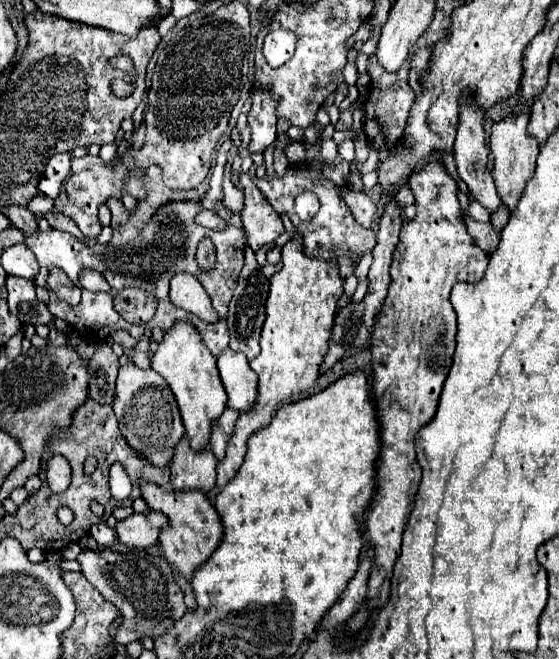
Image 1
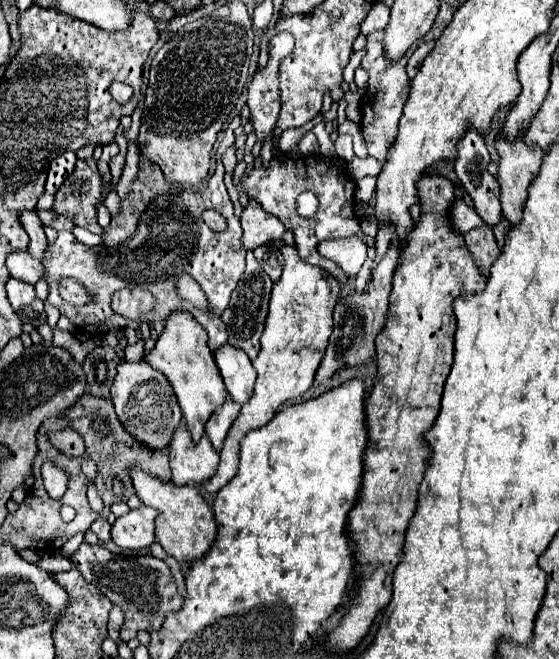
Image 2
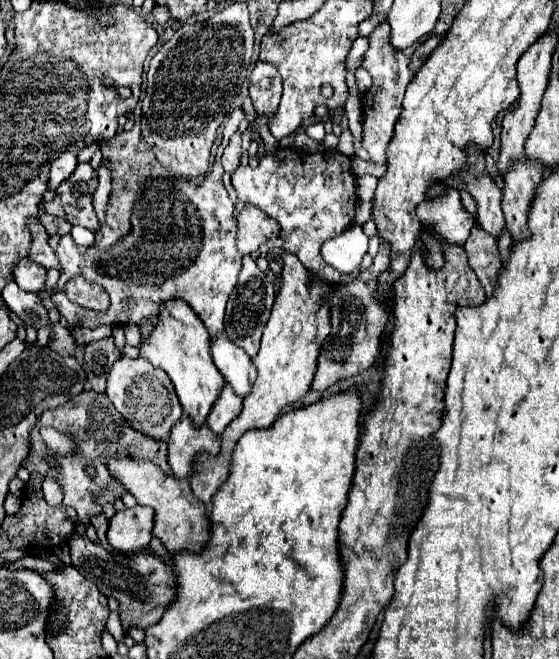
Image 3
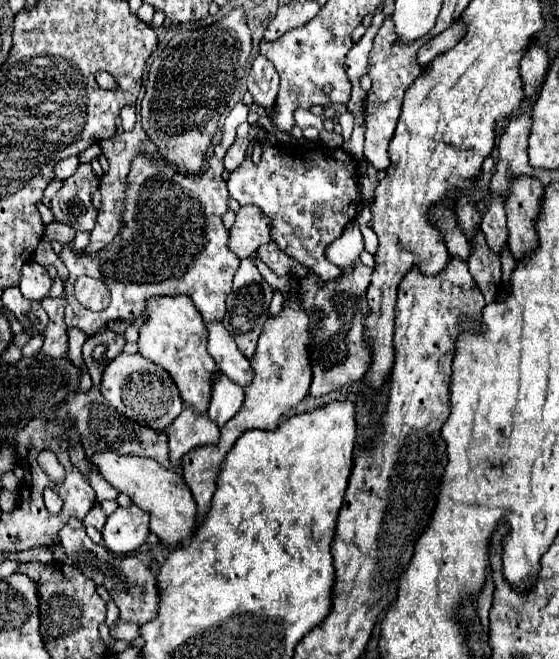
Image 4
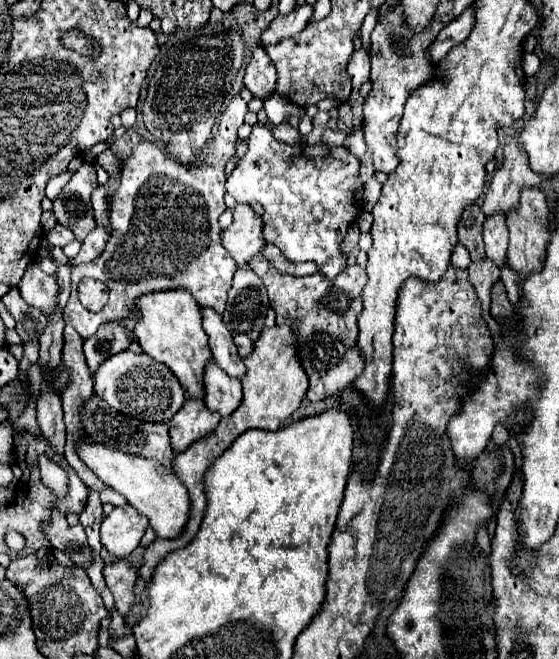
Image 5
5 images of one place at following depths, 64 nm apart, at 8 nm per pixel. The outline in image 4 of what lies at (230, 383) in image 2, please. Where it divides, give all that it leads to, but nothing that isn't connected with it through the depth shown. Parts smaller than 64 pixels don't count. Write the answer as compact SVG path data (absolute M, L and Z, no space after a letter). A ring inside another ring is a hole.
M220 322L208 324L208 354L214 358L218 370L240 388L246 388L254 380L250 360L238 350L230 332Z

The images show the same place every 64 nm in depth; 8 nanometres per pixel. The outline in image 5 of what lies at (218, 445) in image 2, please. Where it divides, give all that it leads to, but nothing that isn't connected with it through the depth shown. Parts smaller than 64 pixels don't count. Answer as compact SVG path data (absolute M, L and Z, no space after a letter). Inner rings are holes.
M210 362L206 368L206 406L210 412L218 412L220 418L228 418L242 402L240 380L230 378L218 364Z

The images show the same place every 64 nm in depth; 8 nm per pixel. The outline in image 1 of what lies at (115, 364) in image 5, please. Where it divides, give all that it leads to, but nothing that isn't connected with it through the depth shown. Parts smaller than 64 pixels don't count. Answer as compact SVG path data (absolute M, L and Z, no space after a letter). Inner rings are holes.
M134 364L122 366L116 380L114 414L118 418L120 434L126 438L130 448L134 448L158 468L166 468L172 462L174 448L184 436L184 426L174 394L158 372L154 372L152 368L142 370Z

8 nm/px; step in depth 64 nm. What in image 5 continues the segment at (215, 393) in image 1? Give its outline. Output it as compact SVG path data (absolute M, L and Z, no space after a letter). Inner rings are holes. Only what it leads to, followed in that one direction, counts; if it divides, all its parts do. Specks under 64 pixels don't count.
M154 292L136 300L142 320L134 328L144 354L172 368L172 374L182 384L188 398L204 400L204 370L212 362L208 338L202 328L202 312L190 292Z

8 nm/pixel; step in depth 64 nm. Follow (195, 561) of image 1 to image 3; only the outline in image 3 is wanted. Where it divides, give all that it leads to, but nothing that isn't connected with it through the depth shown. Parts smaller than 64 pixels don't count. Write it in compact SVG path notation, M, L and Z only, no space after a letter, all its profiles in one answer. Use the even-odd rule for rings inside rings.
M118 458L108 462L108 470L112 476L120 478L120 482L128 488L128 492L138 500L140 506L150 506L154 508L154 536L166 546L170 554L176 552L200 552L206 542L210 540L210 530L208 530L208 516L206 516L206 506L192 494L190 482L186 480L176 480L170 474L160 472L152 462L146 460L136 460L136 458Z

